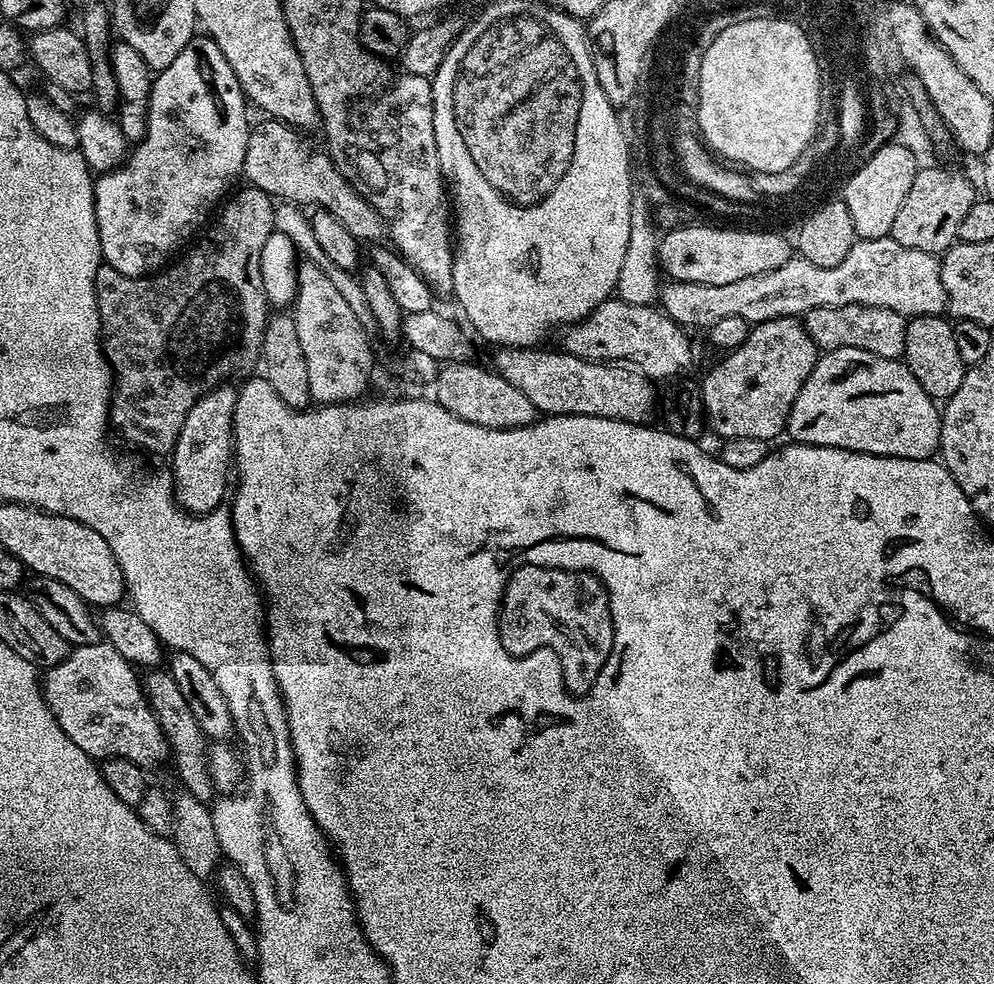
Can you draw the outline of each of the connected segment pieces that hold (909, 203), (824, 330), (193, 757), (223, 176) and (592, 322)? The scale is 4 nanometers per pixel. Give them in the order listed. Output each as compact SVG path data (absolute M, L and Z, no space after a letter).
M924 166L919 169L906 193L906 199L894 218L892 239L910 250L926 250L933 254L943 254L957 243L958 226L966 210L978 198L978 188L971 184L960 172L952 168Z
M851 304L833 308L815 308L804 313L802 323L806 334L810 334L817 349L824 352L842 350L842 346L854 346L854 350L870 350L870 354L878 354L891 360L899 360L904 354L908 320L902 314L886 310L882 306Z
M167 670L145 671L142 683L150 710L154 710L154 714L158 718L158 726L162 726L162 734L168 743L170 764L176 767L176 772L180 775L181 782L184 783L183 789L194 798L205 802L211 801L214 789L208 769L210 741L198 726L198 718L194 718L194 713L190 711L190 702L186 702L186 698L182 698L178 685L175 684L174 678Z
M207 34L193 36L170 66L155 73L146 107L147 136L129 151L128 159L119 168L99 173L92 185L103 263L127 276L146 276L163 269L193 239L191 236L200 227L205 227L208 211L212 207L215 209L229 195L228 187L235 182L236 176L238 180L243 173L250 139L249 101L240 91L240 83L234 70L230 70L230 62L226 62L222 50L218 50Z
M609 298L602 301L586 319L565 329L562 346L565 351L583 360L619 362L631 366L653 382L661 382L687 373L684 371L695 362L696 348L687 335L691 336L659 307Z

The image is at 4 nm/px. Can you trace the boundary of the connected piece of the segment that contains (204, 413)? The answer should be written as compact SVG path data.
M231 383L212 388L186 414L182 430L170 453L172 468L172 487L176 494L176 503L186 512L203 514L212 512L225 503L224 491L228 488L228 468L234 464L234 441L232 423L236 409L237 389Z

